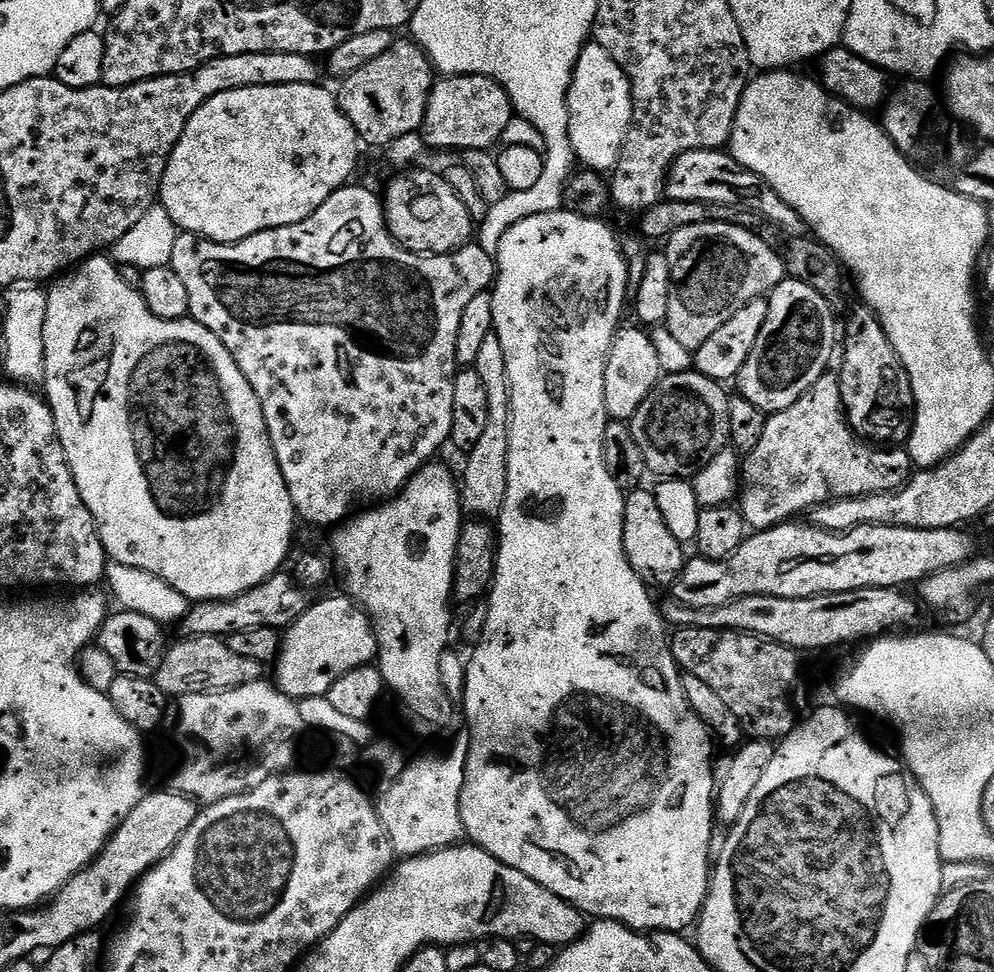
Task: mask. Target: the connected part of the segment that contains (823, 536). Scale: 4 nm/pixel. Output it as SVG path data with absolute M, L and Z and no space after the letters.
M789 522L779 524L777 528L768 528L764 532L756 532L749 535L744 541L744 545L731 556L729 560L705 560L703 558L689 559L685 563L684 569L680 571L680 577L676 583L671 585L670 596L684 604L687 608L718 608L726 606L735 600L741 600L747 596L777 596L778 598L810 598L811 596L821 596L831 592L849 592L850 590L862 590L863 588L898 588L903 589L904 584L919 585L920 581L925 580L927 576L933 576L936 572L942 572L947 568L957 568L960 564L967 563L977 555L976 540L970 533L964 532L963 527L954 528L895 528L894 526L878 526L877 524L867 524L861 528L855 528L849 532L827 532L825 528L809 526L807 523L796 524L800 522Z

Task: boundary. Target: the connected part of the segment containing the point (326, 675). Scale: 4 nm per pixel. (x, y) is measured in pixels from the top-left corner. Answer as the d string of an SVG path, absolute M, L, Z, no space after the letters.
M339 595L309 607L308 612L287 629L283 637L280 655L274 664L274 669L276 668L274 683L281 692L285 692L297 702L305 702L304 700L310 699L311 696L327 697L334 682L338 682L338 678L353 672L356 668L367 668L377 659L376 629L373 628L368 613L347 595Z

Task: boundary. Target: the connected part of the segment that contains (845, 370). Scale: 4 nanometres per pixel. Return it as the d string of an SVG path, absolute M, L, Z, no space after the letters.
M859 306L852 312L852 317L848 320L848 325L842 328L842 352L844 348L844 365L838 371L838 379L840 381L840 389L842 390L842 402L844 403L844 411L848 413L848 425L852 427L852 431L856 433L859 439L873 446L904 446L908 443L908 437L912 435L913 417L909 415L916 407L916 399L912 393L912 383L910 382L910 374L904 369L904 363L898 358L898 354L894 350L894 346L890 342L890 338L886 334L884 327L880 325L880 319L874 315L871 308L867 306Z

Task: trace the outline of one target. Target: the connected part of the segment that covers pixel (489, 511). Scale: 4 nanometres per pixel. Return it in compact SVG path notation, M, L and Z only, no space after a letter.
M495 334L486 338L475 362L478 378L486 385L486 402L490 402L490 418L486 422L486 434L467 453L468 465L462 476L462 508L465 513L476 518L499 517L506 502L506 482L508 481L508 421L512 414L512 399L506 374L506 358L502 354L502 342Z

